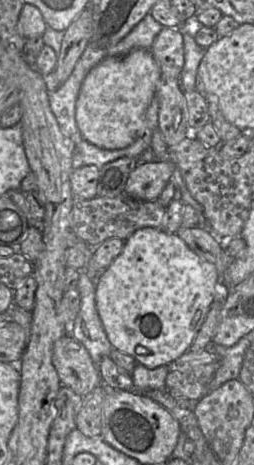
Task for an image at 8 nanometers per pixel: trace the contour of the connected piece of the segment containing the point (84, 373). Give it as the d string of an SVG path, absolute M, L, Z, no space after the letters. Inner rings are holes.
M63 335L54 343L52 362L61 384L83 397L102 384L99 368L88 350L71 335Z

